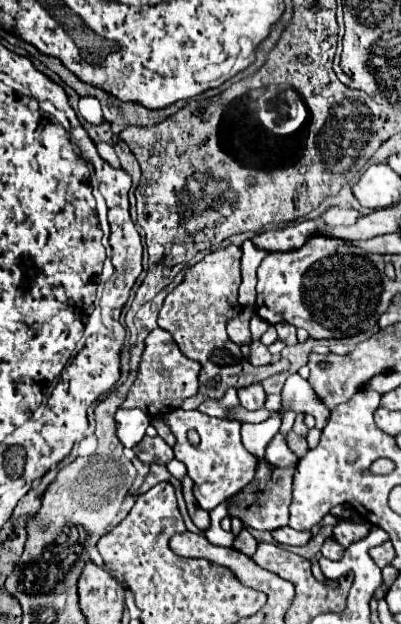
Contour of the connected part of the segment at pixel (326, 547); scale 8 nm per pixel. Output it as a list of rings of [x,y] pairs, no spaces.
[[[328,537],[328,539],[324,541],[324,545],[322,545],[320,553],[322,553],[324,557],[328,557],[328,559],[338,559],[338,557],[342,557],[344,547],[342,547],[342,545],[338,545],[338,543],[334,541],[334,537]]]

